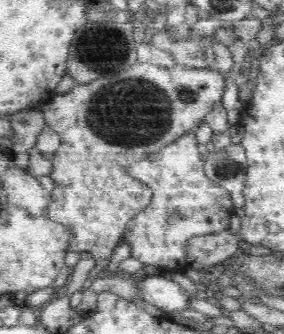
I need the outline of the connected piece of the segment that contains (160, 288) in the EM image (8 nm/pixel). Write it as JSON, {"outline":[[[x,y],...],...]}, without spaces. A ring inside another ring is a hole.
{"outline":[[[162,272],[154,276],[142,274],[136,283],[143,304],[151,304],[162,311],[185,309],[191,301],[191,295],[177,282],[167,279]]]}

